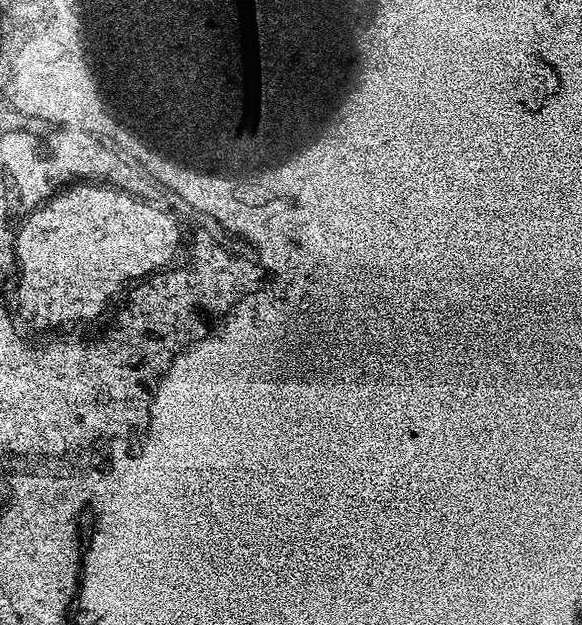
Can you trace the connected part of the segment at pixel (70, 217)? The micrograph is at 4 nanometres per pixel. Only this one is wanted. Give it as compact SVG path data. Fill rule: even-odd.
M108 182L67 185L39 204L18 225L14 308L18 316L20 311L21 318L29 320L34 327L64 328L67 324L88 324L107 310L108 303L116 295L119 297L129 286L151 277L152 264L156 264L156 211L160 206L130 194L123 186L112 186Z

